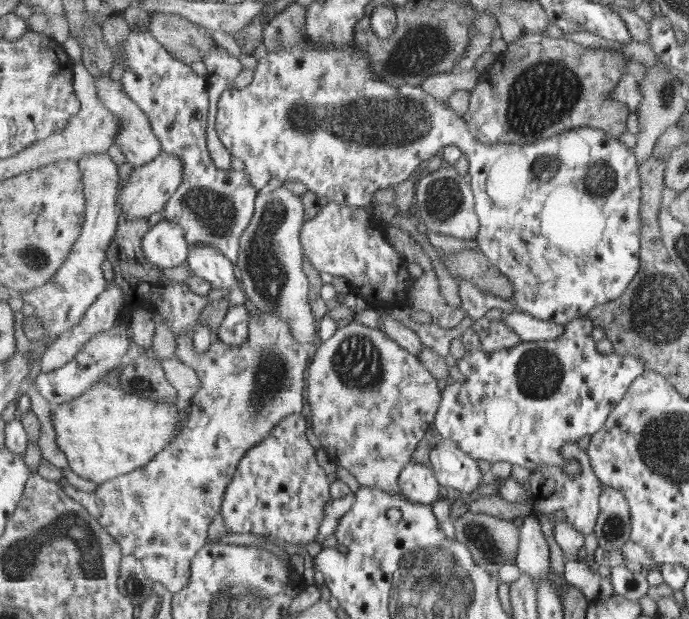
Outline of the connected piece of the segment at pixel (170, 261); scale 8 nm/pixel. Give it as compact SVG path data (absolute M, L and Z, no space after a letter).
M161 220L143 237L146 257L159 268L175 268L187 262L190 255L189 241L181 224Z

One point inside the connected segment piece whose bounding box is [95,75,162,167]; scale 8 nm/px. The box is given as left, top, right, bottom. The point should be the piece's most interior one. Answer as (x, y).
(140, 146)

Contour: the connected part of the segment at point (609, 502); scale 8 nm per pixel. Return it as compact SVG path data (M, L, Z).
M606 486L601 495L601 514L596 537L603 551L620 550L631 541L631 510L625 495L617 488Z

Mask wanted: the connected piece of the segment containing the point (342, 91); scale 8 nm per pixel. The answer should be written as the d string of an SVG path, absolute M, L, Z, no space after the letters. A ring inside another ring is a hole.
M300 42L291 48L268 52L264 58L258 60L253 82L246 88L230 88L222 95L218 105L216 128L220 139L231 151L231 154L242 160L244 170L251 176L251 184L258 192L265 190L267 182L274 176L281 181L298 181L303 183L309 191L319 196L325 196L329 201L338 202L347 206L367 207L373 202L373 196L378 190L393 188L400 182L407 180L417 170L417 166L423 168L426 162L435 156L447 143L459 145L464 152L469 164L472 192L476 199L476 211L480 218L480 231L478 234L479 248L483 254L500 271L510 279L513 284L512 299L515 300L520 312L539 317L541 320L554 321L565 328L571 320L581 318L593 311L595 307L610 304L617 300L635 280L639 274L639 252L641 252L641 184L642 175L640 164L634 149L629 149L623 143L595 127L579 127L573 131L565 131L565 134L552 136L550 139L531 144L497 143L485 144L474 137L467 121L459 113L449 108L447 101L441 101L433 96L425 94L422 88L412 85L397 87L385 82L379 82L377 75L371 72L371 60L366 53L356 49L355 43L351 43L351 49L337 49L331 43Z

